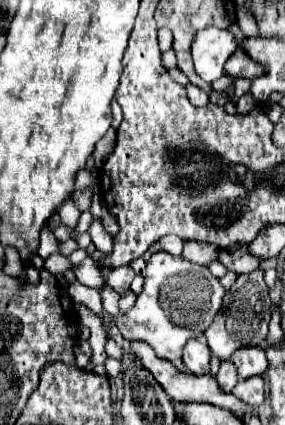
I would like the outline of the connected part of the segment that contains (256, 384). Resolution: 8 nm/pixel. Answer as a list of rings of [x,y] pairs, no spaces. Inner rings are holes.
[[[253,376],[247,380],[239,380],[239,384],[231,390],[247,406],[259,406],[265,400],[265,382],[261,376]]]

